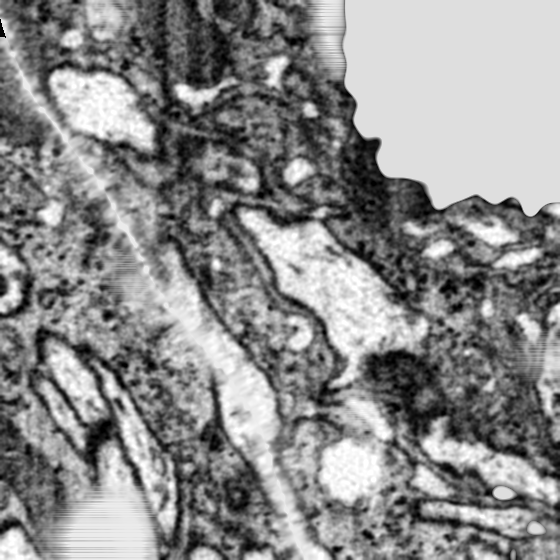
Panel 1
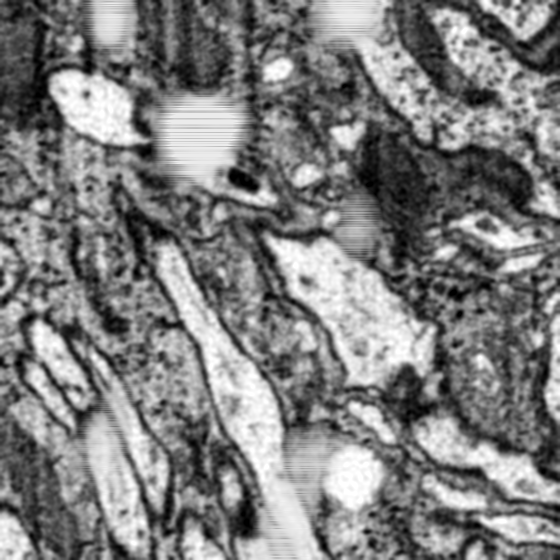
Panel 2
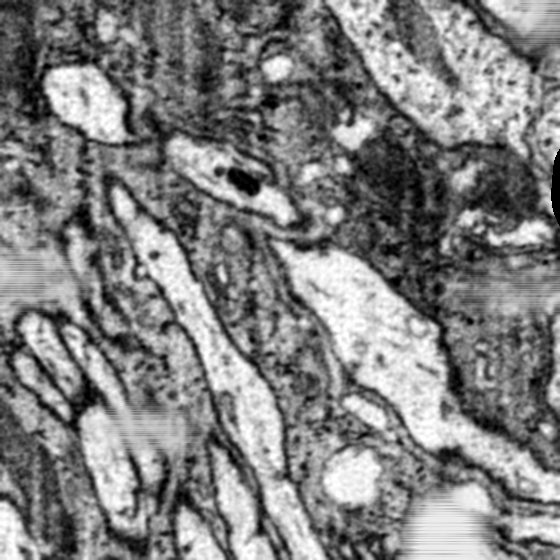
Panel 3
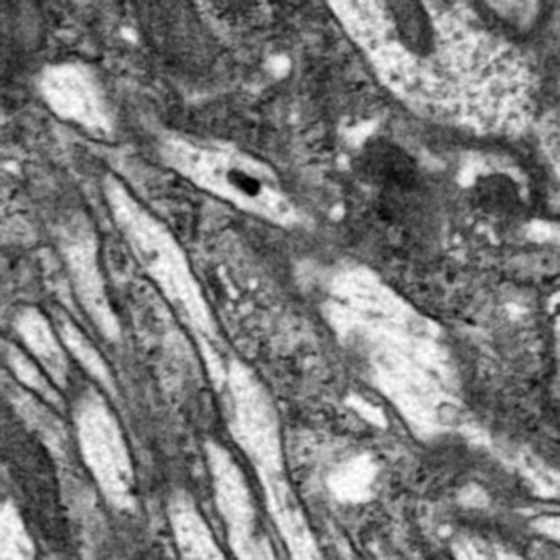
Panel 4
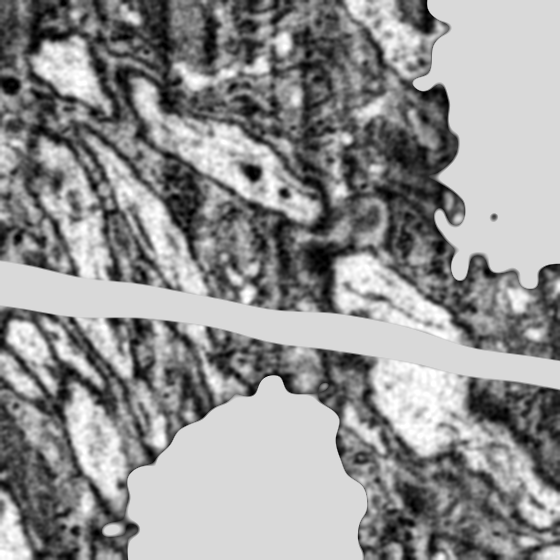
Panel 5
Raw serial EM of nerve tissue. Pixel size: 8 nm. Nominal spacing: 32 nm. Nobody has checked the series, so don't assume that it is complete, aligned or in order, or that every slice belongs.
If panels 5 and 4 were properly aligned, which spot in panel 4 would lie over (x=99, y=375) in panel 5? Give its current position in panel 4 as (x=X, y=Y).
(x=101, y=362)

